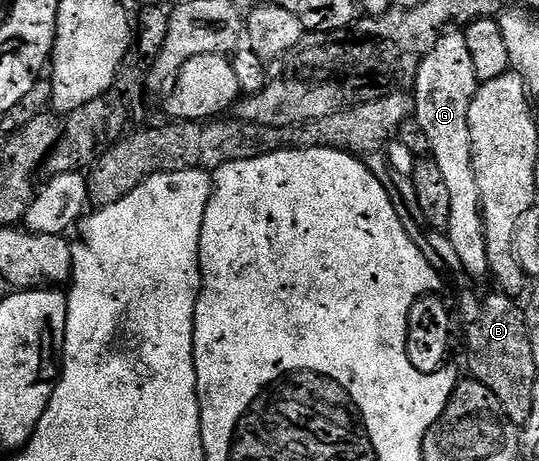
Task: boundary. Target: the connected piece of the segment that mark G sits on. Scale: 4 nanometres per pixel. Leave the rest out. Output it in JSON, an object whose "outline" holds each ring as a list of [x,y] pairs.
{"outline":[[[448,30],[437,38],[437,46],[425,54],[417,70],[413,89],[413,119],[420,124],[429,138],[431,147],[429,156],[441,170],[446,189],[450,195],[449,222],[445,236],[451,243],[451,252],[459,259],[459,264],[471,276],[484,276],[489,273],[489,254],[485,250],[485,226],[483,225],[483,207],[481,194],[477,190],[477,174],[473,170],[473,138],[469,134],[469,106],[481,81],[473,70],[473,58],[469,58],[469,42],[465,42],[463,32]]]}

